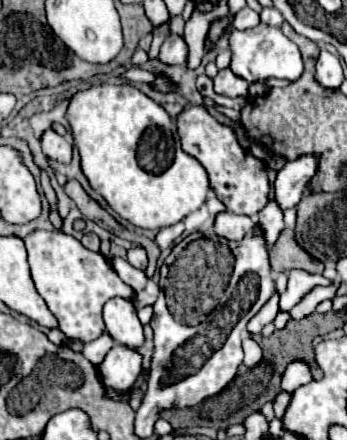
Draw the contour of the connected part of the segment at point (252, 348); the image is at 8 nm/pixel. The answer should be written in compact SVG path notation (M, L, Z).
M246 335L246 337L242 339L242 347L244 347L244 365L248 365L248 367L258 365L260 359L262 359L262 349L260 349L260 345L258 345L250 335Z

